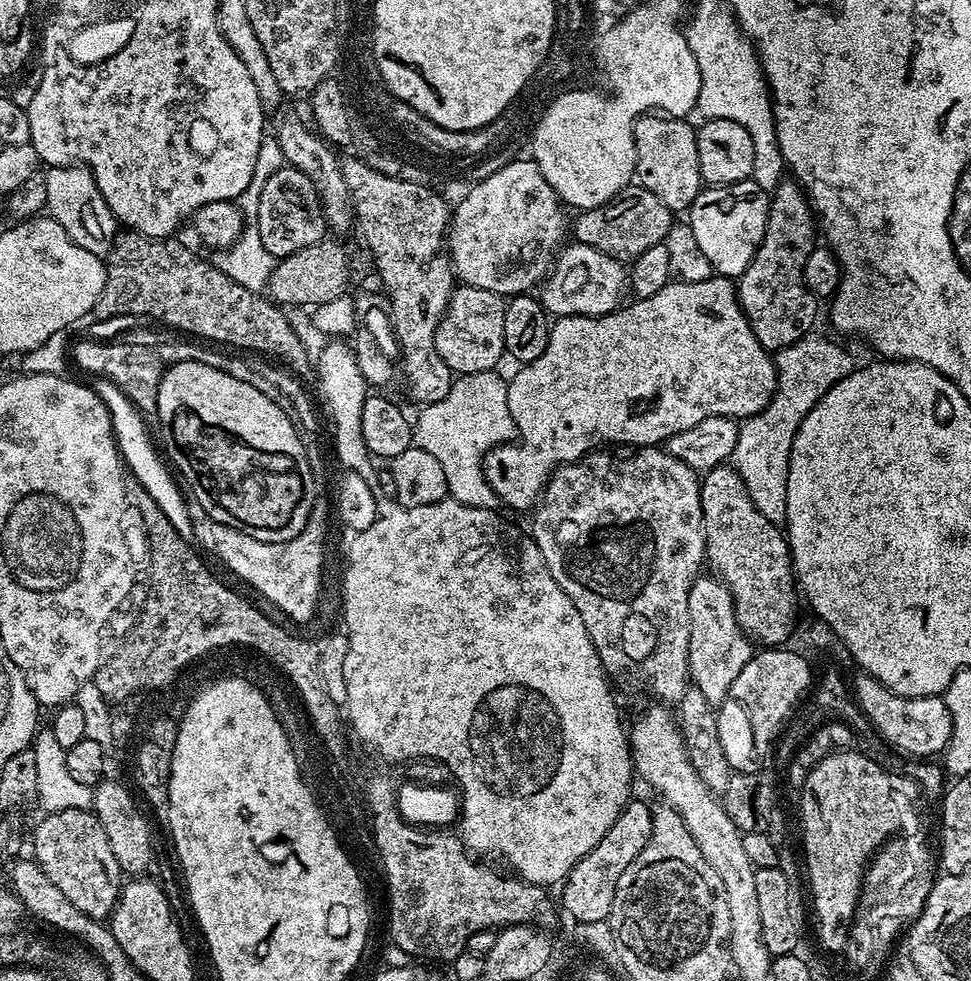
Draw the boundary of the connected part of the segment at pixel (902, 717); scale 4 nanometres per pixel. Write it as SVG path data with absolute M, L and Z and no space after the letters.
M867 674L850 684L854 699L869 725L892 748L904 752L908 758L936 758L948 747L952 737L952 719L943 695L939 696L896 696L882 682Z

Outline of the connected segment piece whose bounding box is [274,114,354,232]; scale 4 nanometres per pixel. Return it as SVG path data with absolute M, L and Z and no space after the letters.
M287 114L276 124L274 135L278 146L282 146L282 154L285 161L291 167L302 170L310 182L314 182L314 190L320 199L320 205L324 211L324 223L329 229L336 232L344 232L348 227L353 227L354 215L352 209L351 190L346 186L346 180L340 169L340 159L337 149L333 147L323 136L313 129L307 128L293 114Z

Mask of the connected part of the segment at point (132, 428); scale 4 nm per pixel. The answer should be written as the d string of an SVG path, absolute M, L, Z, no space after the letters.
M97 379L93 383L93 391L99 395L100 400L107 407L107 412L111 416L112 432L115 434L116 445L120 451L121 459L125 467L137 480L147 493L158 503L162 512L170 518L171 525L177 530L179 537L187 544L193 545L196 542L194 528L192 528L191 518L188 514L188 502L183 498L177 484L174 482L171 469L167 463L159 458L159 451L151 440L148 428L145 426L144 417L136 407L126 398L120 388L110 380Z

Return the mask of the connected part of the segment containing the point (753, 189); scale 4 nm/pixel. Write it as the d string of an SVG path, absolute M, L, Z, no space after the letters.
M751 178L733 184L708 186L696 195L691 208L687 209L686 223L694 230L694 239L698 242L698 247L702 249L702 254L710 258L713 273L729 278L739 278L746 270L746 266L750 266L766 234L769 199L769 193L764 192L762 186L758 186L758 182L754 182Z

